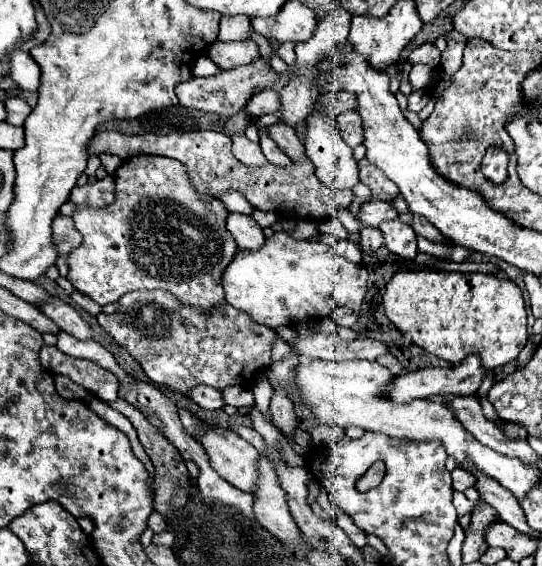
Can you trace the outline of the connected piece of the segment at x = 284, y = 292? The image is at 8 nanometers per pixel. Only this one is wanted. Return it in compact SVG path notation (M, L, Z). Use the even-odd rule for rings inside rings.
M287 232L267 238L259 250L239 250L223 274L227 302L245 310L253 322L265 320L263 326L295 326L305 318L331 316L335 306L347 306L355 312L367 294L367 266L349 262L333 252L331 246L311 240L295 240Z

